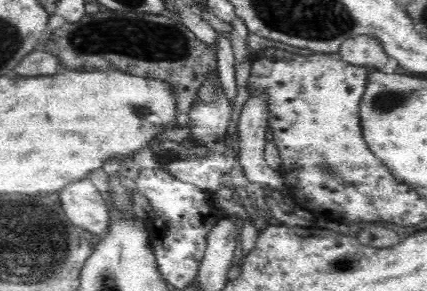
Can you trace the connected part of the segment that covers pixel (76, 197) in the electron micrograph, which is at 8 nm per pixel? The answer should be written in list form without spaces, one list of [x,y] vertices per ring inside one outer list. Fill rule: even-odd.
[[[90,178],[67,185],[67,189],[58,191],[56,195],[73,225],[99,237],[107,233],[111,224],[108,201],[99,194]]]

